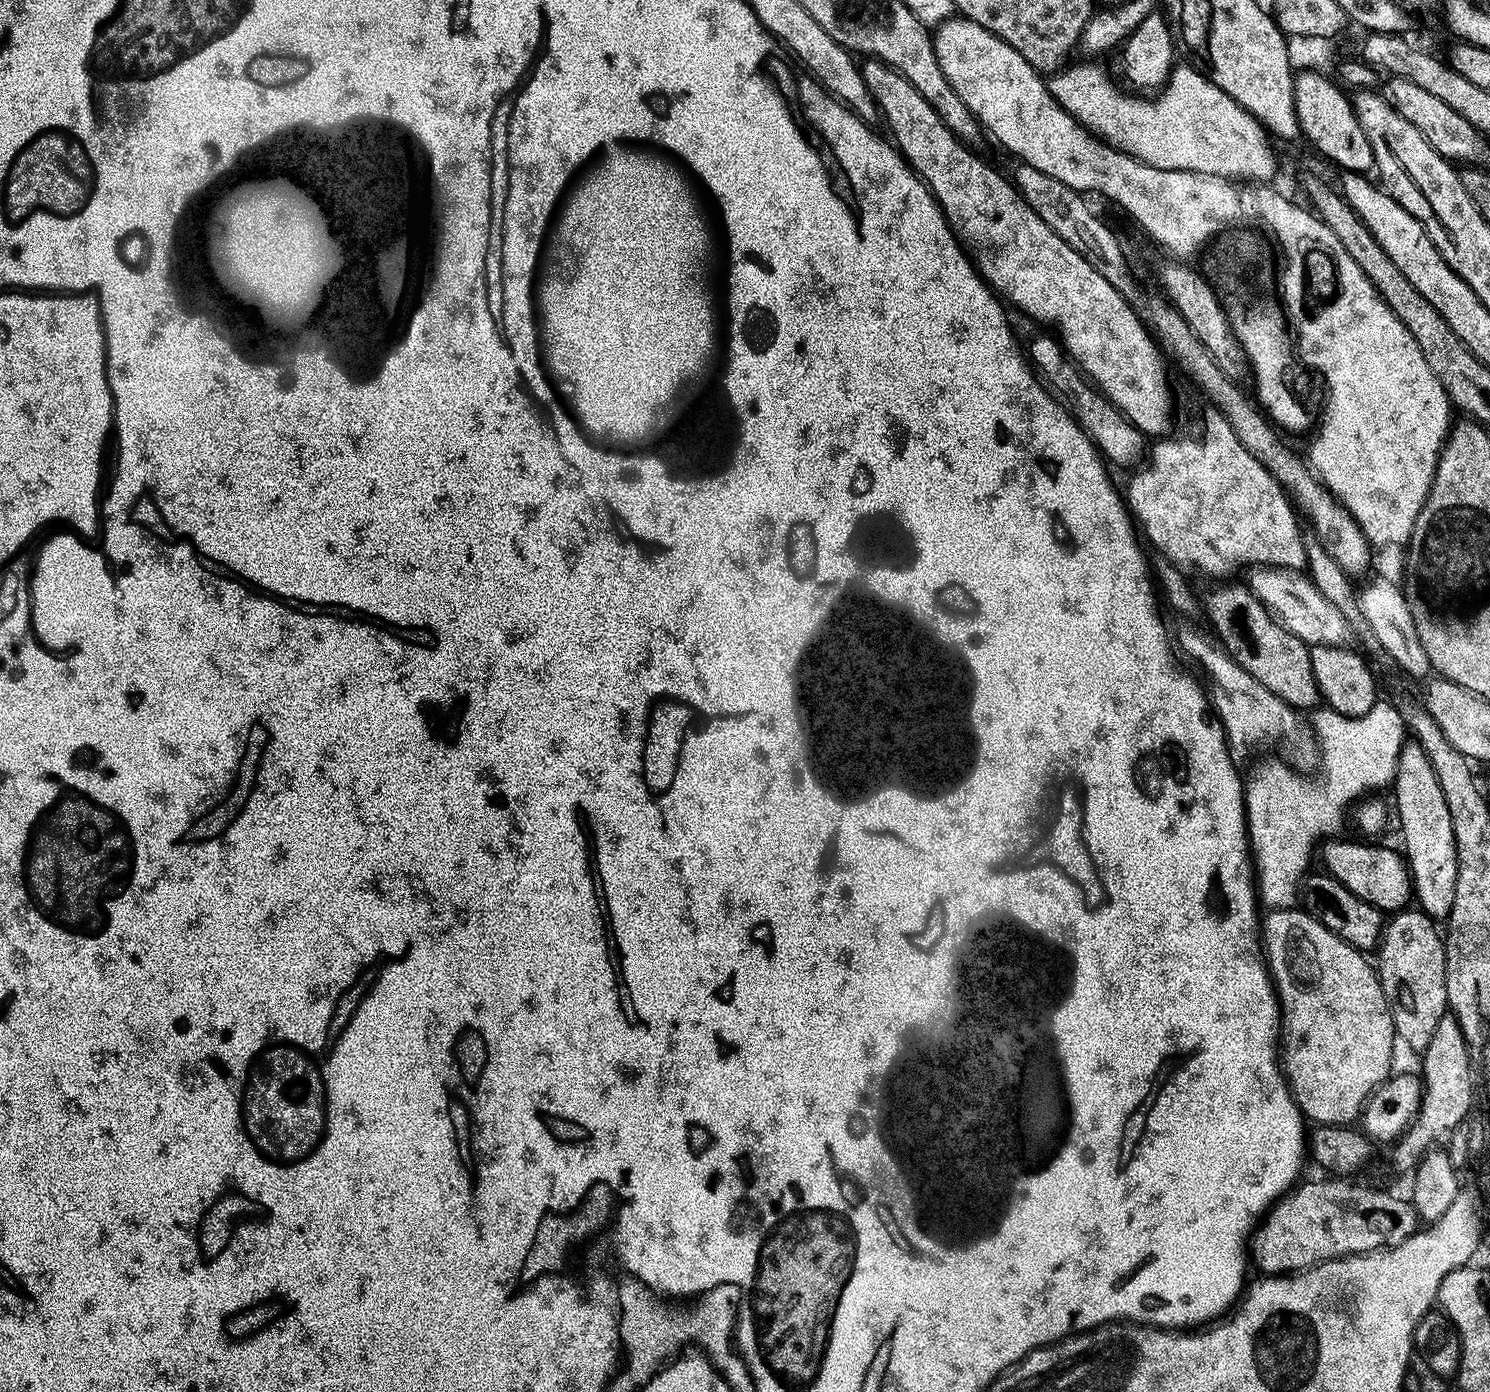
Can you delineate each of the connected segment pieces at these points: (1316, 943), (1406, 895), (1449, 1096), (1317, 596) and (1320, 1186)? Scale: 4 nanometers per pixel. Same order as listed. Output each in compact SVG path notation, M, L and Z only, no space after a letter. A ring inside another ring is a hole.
M1300 906L1269 911L1262 920L1262 944L1282 1009L1282 1064L1292 1096L1313 1125L1351 1125L1374 1089L1393 1071L1392 1047L1398 1044L1392 1012L1373 961L1338 938L1334 930L1326 930Z
M1328 838L1323 841L1318 856L1324 859L1327 875L1350 890L1350 894L1358 894L1366 902L1385 914L1391 914L1409 907L1414 896L1412 874L1408 870L1407 859L1399 851L1383 848L1380 842L1364 842L1368 844L1351 844L1345 838Z
M1445 1014L1438 1026L1434 1026L1434 1034L1430 1034L1430 1046L1426 1046L1422 1060L1424 1093L1420 1099L1420 1109L1411 1126L1398 1137L1391 1149L1392 1164L1400 1172L1411 1173L1420 1163L1420 1159L1439 1145L1436 1144L1439 1140L1440 1143L1447 1141L1448 1135L1469 1119L1468 1111L1472 1108L1474 1062L1468 1056L1466 1038L1455 1016Z
M1256 566L1248 574L1247 588L1268 607L1268 611L1279 620L1283 628L1290 630L1290 634L1302 638L1305 644L1344 646L1349 643L1348 639L1353 639L1354 633L1352 627L1346 622L1346 618L1342 618L1342 614L1338 614L1338 610L1330 606L1326 598L1322 598L1320 591L1312 585L1311 579L1303 571Z
M1352 1178L1324 1179L1328 1180L1316 1180L1313 1184L1301 1183L1295 1190L1281 1196L1278 1203L1269 1207L1256 1225L1250 1237L1250 1260L1255 1267L1257 1264L1261 1268L1261 1273L1296 1274L1305 1268L1322 1264L1325 1260L1339 1260L1346 1256L1360 1256L1363 1252L1393 1248L1406 1242L1406 1238L1418 1231L1416 1207L1412 1205L1411 1199L1404 1197L1403 1200L1392 1192L1355 1184L1357 1181Z

